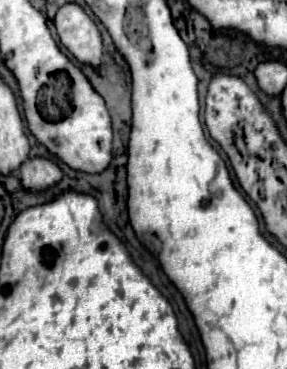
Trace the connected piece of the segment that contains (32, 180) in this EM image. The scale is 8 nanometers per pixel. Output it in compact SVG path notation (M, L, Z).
M34 158L34 160L28 160L22 164L18 178L20 178L24 190L42 192L62 180L62 170L46 158Z

